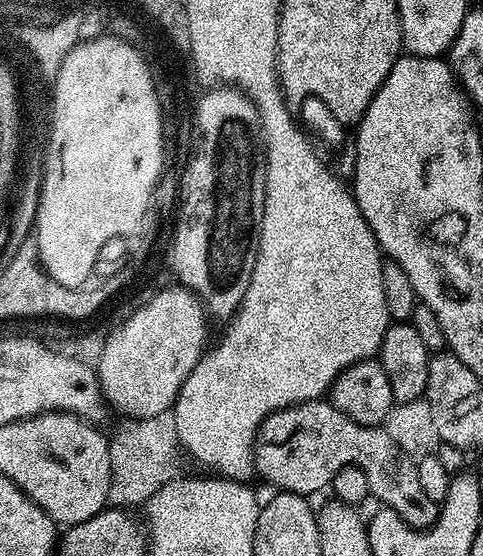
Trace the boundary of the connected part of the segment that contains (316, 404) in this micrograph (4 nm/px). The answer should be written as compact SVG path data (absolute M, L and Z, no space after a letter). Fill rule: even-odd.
M329 399L309 400L268 414L258 428L253 450L255 473L259 477L262 475L268 483L275 484L275 489L283 492L295 492L296 495L310 498L313 492L318 492L321 488L329 489L332 478L336 478L340 469L359 468L364 470L368 478L370 496L378 499L377 503L381 507L396 510L405 527L429 528L438 517L440 505L432 502L432 498L428 498L428 494L424 494L424 489L420 487L415 457L401 449L382 426L361 425L360 422L348 418L348 414L336 410L336 406Z

